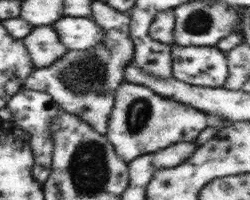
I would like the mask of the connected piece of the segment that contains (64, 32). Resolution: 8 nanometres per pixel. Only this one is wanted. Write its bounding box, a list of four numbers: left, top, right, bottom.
[55,16,103,51]

